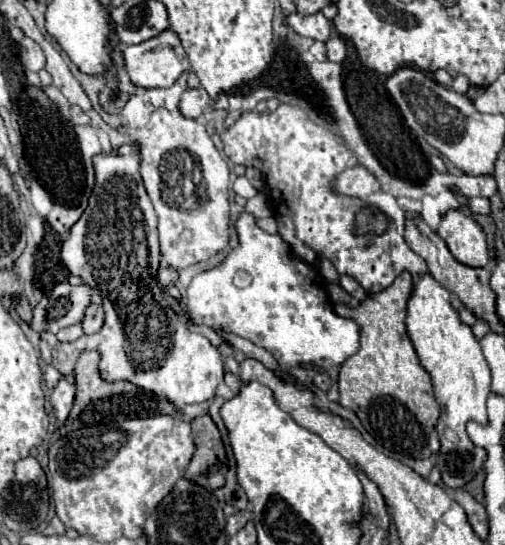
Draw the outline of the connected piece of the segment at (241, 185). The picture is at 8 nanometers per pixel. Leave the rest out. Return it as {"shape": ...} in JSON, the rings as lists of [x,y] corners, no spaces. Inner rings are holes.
{"shape":[[[237,177],[233,183],[233,191],[245,199],[251,199],[257,195],[257,189],[247,181],[247,177]]]}

